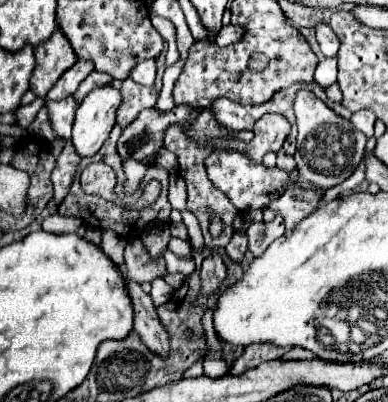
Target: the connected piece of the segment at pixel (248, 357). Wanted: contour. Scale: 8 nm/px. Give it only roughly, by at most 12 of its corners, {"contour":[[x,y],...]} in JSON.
{"contour":[[248,346],[230,368],[242,372],[282,358],[290,348]]}

